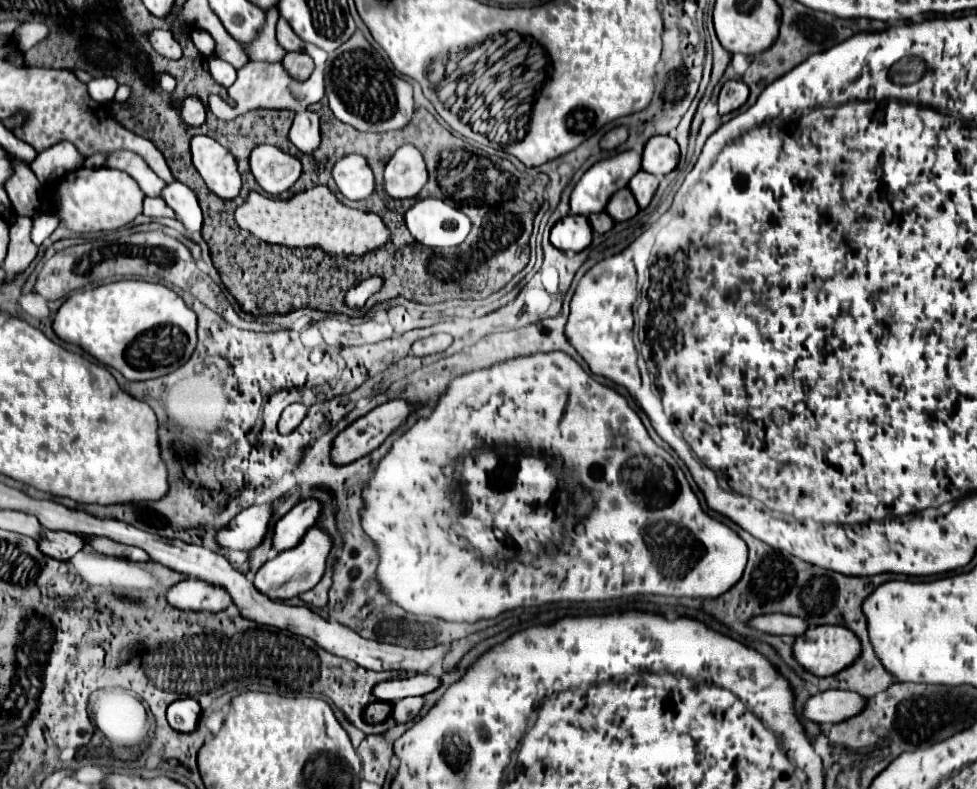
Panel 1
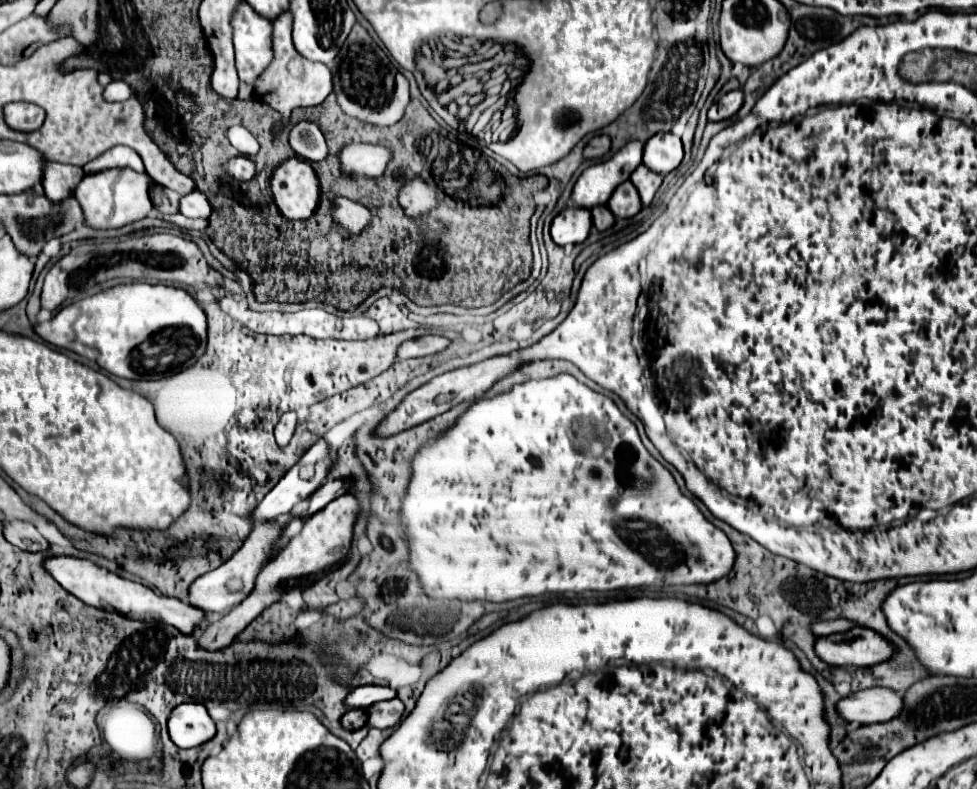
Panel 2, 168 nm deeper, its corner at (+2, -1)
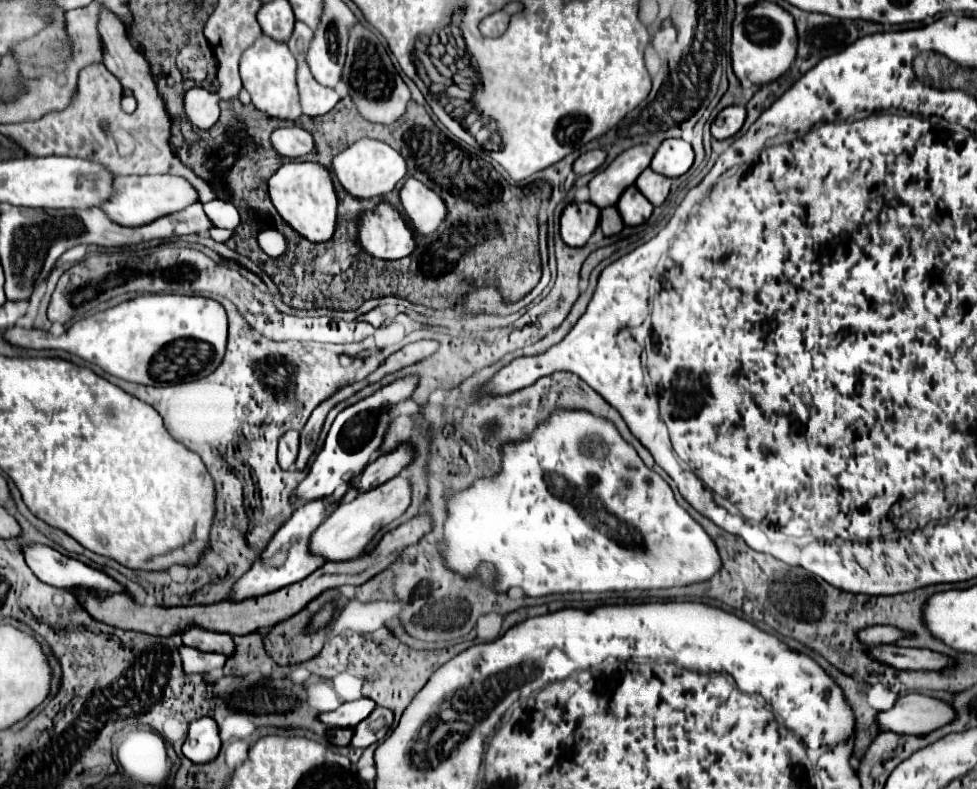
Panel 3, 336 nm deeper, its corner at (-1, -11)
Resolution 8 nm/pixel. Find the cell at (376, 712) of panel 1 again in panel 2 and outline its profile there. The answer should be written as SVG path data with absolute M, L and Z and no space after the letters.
M350 709L346 713L346 717L342 717L342 725L350 731L364 727L366 725L366 711L364 709Z

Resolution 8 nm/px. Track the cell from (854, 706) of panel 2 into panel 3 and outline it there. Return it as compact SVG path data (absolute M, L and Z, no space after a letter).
M909 693L893 705L893 709L879 713L877 723L881 723L883 731L897 731L907 735L927 735L945 723L951 723L955 717L955 709L939 699Z

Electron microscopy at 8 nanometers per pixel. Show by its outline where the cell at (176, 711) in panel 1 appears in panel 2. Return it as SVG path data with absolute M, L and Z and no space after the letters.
M182 703L170 713L168 733L178 747L190 749L210 741L216 727L202 703Z

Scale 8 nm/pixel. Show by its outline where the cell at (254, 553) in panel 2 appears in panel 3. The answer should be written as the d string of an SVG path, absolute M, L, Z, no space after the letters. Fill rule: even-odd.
M315 499L309 501L305 505L301 505L291 519L275 533L275 537L269 541L267 549L263 551L261 559L257 559L257 563L253 563L253 567L247 571L247 575L243 575L237 581L237 587L233 587L233 599L245 599L249 595L265 595L265 593L273 593L279 587L297 583L301 579L305 579L307 575L311 575L315 569L319 569L327 559L321 555L313 555L309 549L309 541L311 535L315 533L315 529L323 523L327 511L329 511L329 501L327 499ZM275 561L279 561L281 565L273 565Z

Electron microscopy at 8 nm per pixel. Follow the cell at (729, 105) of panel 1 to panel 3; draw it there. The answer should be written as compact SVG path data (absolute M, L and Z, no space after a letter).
M739 105L725 107L711 123L711 135L719 141L729 139L743 127L743 121L745 121L745 107Z

